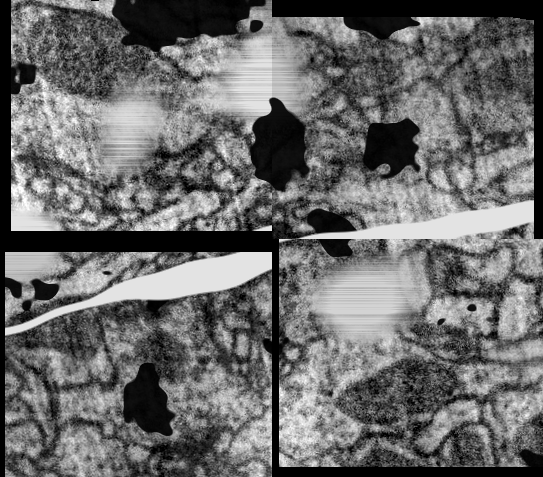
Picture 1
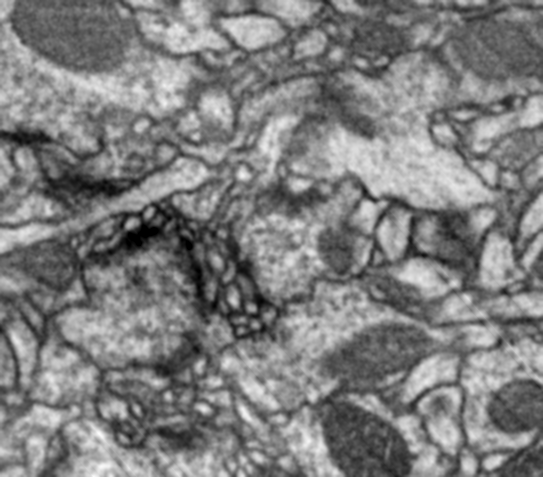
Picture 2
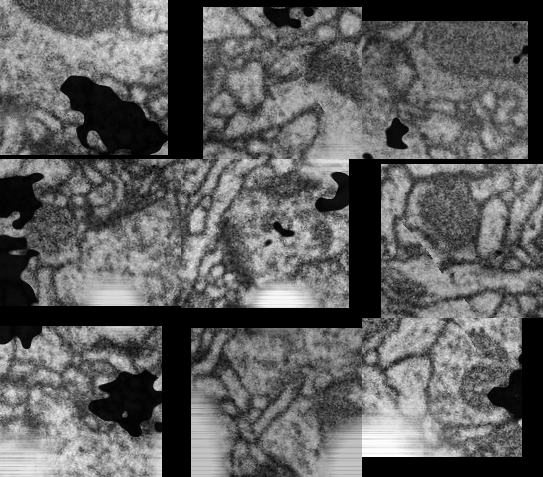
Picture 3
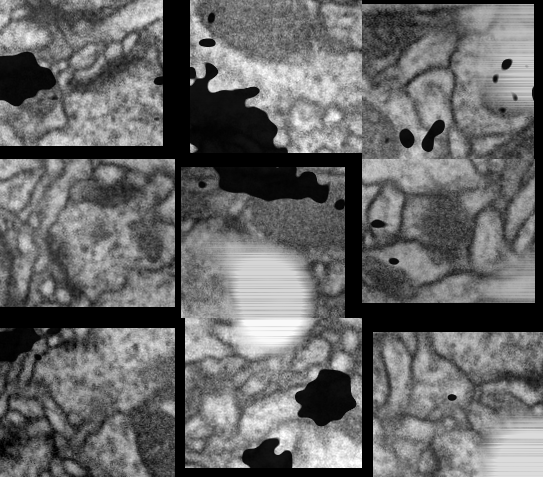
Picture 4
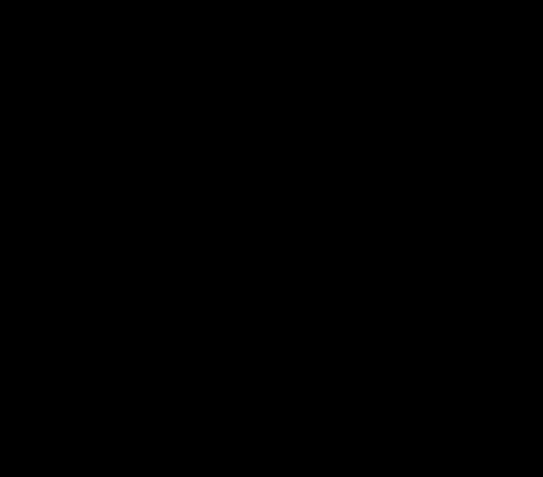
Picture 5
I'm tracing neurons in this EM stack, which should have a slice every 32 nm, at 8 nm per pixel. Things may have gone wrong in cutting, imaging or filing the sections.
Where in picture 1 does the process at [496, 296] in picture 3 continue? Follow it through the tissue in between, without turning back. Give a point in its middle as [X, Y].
[365, 379]

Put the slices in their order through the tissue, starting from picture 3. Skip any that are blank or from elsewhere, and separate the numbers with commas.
3, 4, 2, 1

